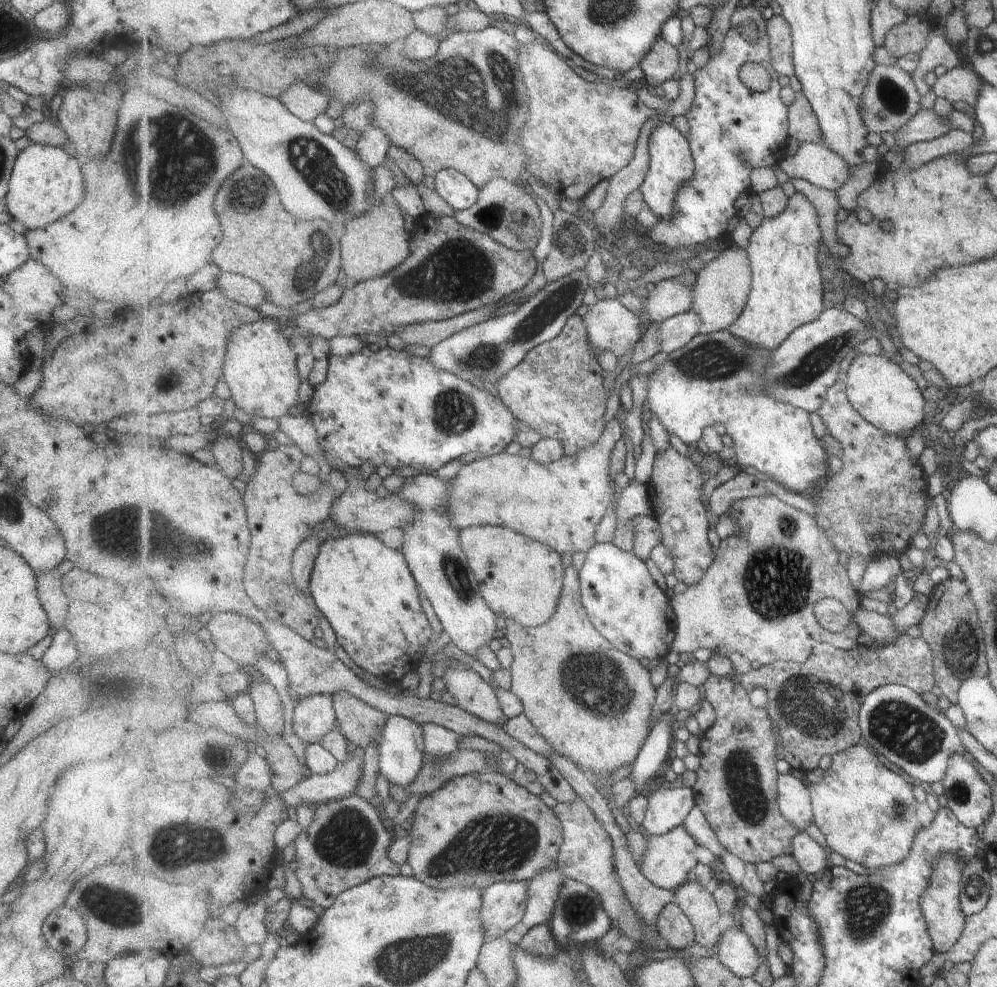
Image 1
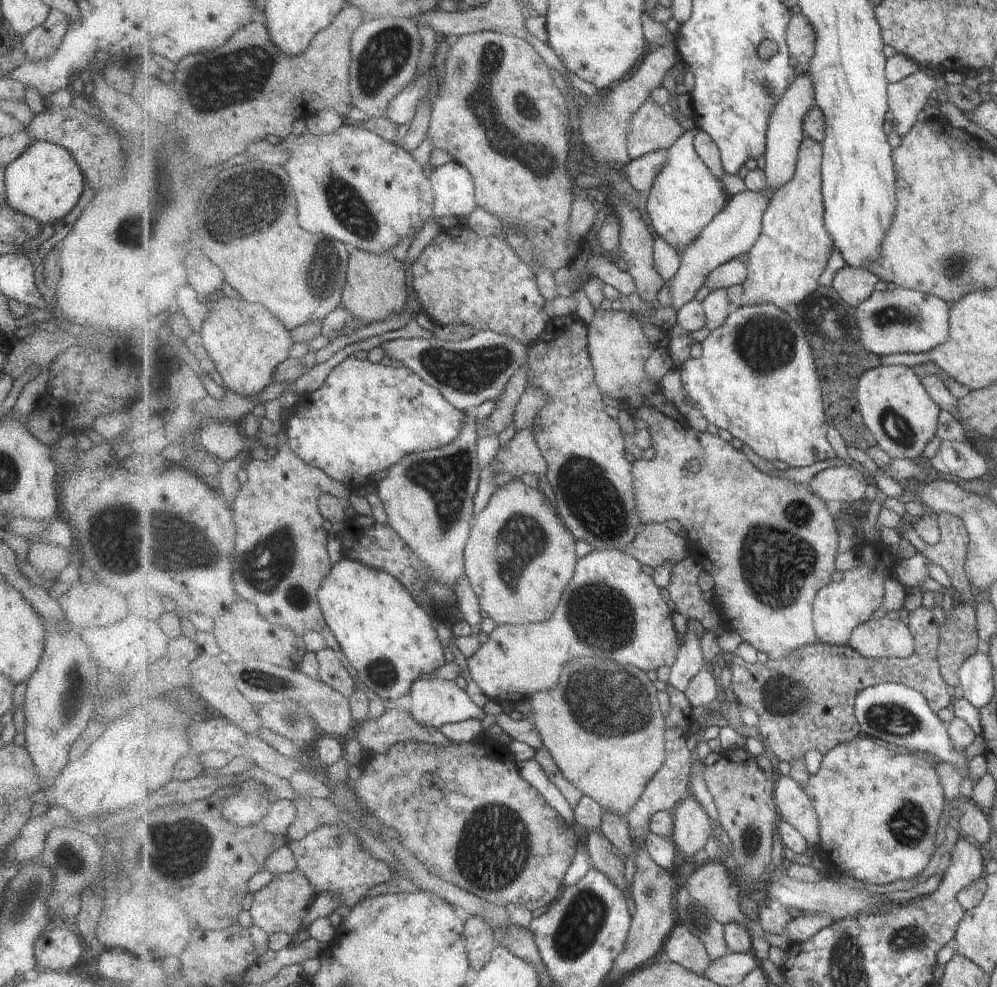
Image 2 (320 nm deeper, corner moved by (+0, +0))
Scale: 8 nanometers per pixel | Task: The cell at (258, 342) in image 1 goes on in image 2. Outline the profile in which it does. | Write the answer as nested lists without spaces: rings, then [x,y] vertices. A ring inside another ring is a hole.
[[[223,296],[209,304],[209,318],[201,328],[201,338],[226,388],[250,397],[265,390],[273,380],[275,368],[290,358],[289,352],[296,341],[292,332],[263,304]]]

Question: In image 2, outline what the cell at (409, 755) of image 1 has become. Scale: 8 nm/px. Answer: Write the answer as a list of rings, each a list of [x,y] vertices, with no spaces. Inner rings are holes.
[[[441,675],[425,677],[414,682],[410,690],[410,710],[409,712],[426,727],[440,729],[449,723],[460,723],[467,719],[483,720],[486,714],[483,707],[480,708],[471,700],[463,688],[459,688],[451,679],[446,679]]]

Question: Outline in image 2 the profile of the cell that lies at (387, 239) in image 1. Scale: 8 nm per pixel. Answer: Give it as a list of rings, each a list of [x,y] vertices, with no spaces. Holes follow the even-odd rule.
[[[352,250],[351,266],[347,266],[347,284],[343,291],[343,306],[357,321],[366,324],[389,321],[407,306],[407,270],[403,261],[395,260],[391,252],[383,254]]]

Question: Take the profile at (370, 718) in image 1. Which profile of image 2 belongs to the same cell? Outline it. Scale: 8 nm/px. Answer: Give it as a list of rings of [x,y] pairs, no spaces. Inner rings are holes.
[[[323,648],[315,653],[319,662],[319,676],[331,688],[349,698],[355,690],[355,682],[349,670],[341,664],[340,654],[331,648]]]

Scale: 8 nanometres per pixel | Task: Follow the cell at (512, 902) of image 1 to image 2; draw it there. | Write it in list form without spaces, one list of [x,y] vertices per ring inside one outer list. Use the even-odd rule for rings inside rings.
[[[467,917],[464,934],[471,966],[476,971],[481,970],[491,960],[493,949],[501,944],[496,942],[494,930],[489,926],[488,920],[482,917]]]

